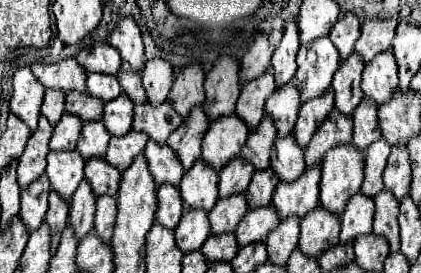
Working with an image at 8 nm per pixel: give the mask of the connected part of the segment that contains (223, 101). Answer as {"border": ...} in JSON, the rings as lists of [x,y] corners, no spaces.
{"border":[[[220,56],[214,62],[214,68],[206,74],[204,110],[208,112],[210,122],[214,122],[218,116],[234,112],[236,100],[240,96],[238,70],[240,70],[240,62],[236,58]]]}

